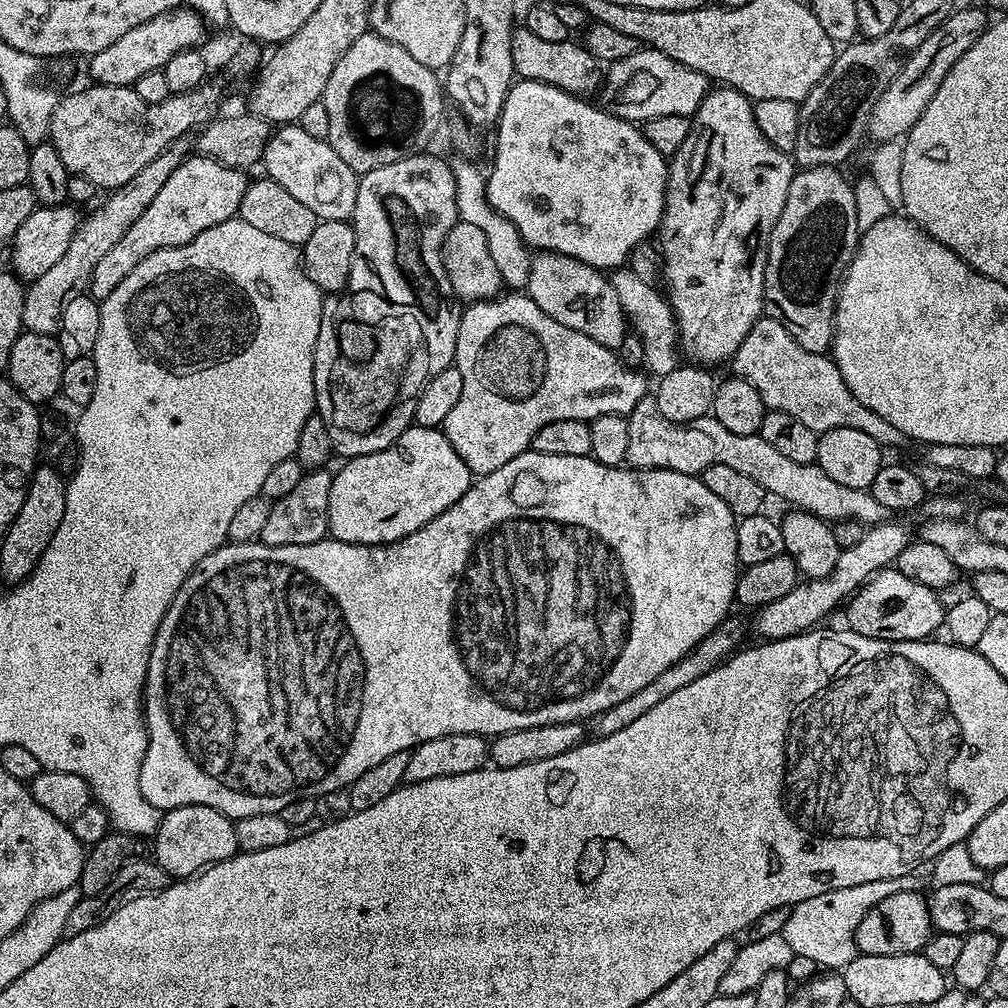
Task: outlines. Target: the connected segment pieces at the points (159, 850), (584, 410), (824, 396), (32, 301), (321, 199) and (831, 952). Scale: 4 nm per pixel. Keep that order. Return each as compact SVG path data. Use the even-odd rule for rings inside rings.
M197 804L167 809L160 817L160 825L156 827L154 843L156 863L172 878L194 876L212 864L229 860L238 851L234 838L234 821L210 806Z
M526 294L504 295L469 303L460 313L454 366L462 374L462 394L442 425L458 458L477 477L506 466L510 458L529 451L534 434L542 426L550 426L550 422L591 422L602 414L627 417L650 392L649 377L625 365L613 349L594 342L594 338L586 338L586 334L578 334L578 330L570 330L570 326L562 326L562 322L554 322Z
M762 316L743 339L730 361L733 375L754 386L761 395L765 409L793 415L817 434L832 429L865 431L883 448L909 445L908 436L891 426L874 411L862 406L845 384L836 363L825 353L802 349L790 332L776 319Z
M187 139L175 140L170 147L167 148L158 158L154 158L149 166L140 170L138 174L134 176L130 182L123 185L121 188L115 189L109 196L111 196L100 209L96 209L92 214L87 214L83 217L81 224L76 229L74 238L71 239L69 249L62 254L62 259L51 270L46 270L42 277L31 281L24 293L24 302L22 310L23 329L28 332L57 335L61 326L61 312L64 309L64 305L68 303L76 290L74 288L80 286L80 288L87 285L88 280L93 274L93 270L98 266L98 261L118 242L118 239L122 238L126 229L134 224L145 212L150 202L154 200L155 195L161 190L162 185L166 182L166 179L170 178L174 170L181 165L181 163L187 159L190 152L190 144Z
M299 123L277 127L266 142L262 161L267 179L278 182L298 202L304 203L320 220L348 220L358 194L358 173L350 170L338 154L334 154L327 139L319 140L306 134Z
M913 874L903 876L897 880L862 882L862 886L846 886L842 890L830 890L826 894L818 894L815 898L806 898L806 902L791 905L792 913L790 918L786 918L786 926L782 934L790 946L792 955L801 956L802 958L814 958L817 966L824 970L844 969L858 955L856 950L858 922L862 922L862 918L866 918L866 914L870 914L870 910L874 906L878 906L878 902L882 902L882 898L890 898L890 894L898 894L899 892L917 891L921 887L918 877L919 875Z

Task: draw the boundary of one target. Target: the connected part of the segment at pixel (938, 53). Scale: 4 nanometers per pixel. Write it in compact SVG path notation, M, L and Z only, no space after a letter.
M957 7L950 18L946 18L946 22L942 22L942 26L938 26L938 30L930 33L926 42L922 42L922 46L912 52L912 56L900 67L900 73L894 78L894 82L886 86L882 98L878 98L870 114L867 135L871 139L873 136L876 142L896 142L907 137L914 122L922 118L922 110L930 106L930 98L934 98L938 86L942 86L942 78L946 78L954 62L958 62L958 58L962 58L962 54L966 54L966 50L970 50L970 46L974 46L974 42L982 38L982 34L988 29L990 16L981 8Z

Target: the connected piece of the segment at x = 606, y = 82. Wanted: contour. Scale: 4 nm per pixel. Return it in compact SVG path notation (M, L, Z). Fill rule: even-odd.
M646 47L630 54L630 58L607 65L602 76L603 107L618 118L633 122L666 118L666 114L691 118L709 91L708 77L698 74L698 70L690 70L690 66L682 66L682 62L674 62L674 58Z

